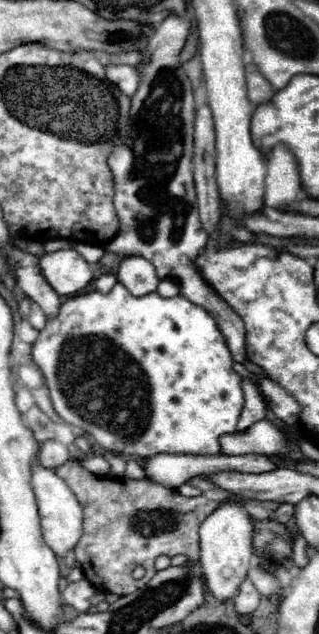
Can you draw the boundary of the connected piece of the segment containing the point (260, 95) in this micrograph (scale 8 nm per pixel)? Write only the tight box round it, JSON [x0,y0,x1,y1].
[245,63,273,105]

